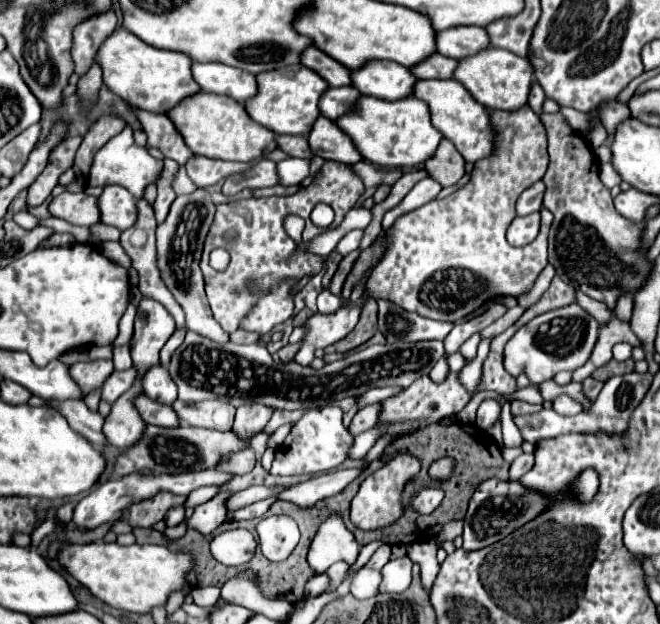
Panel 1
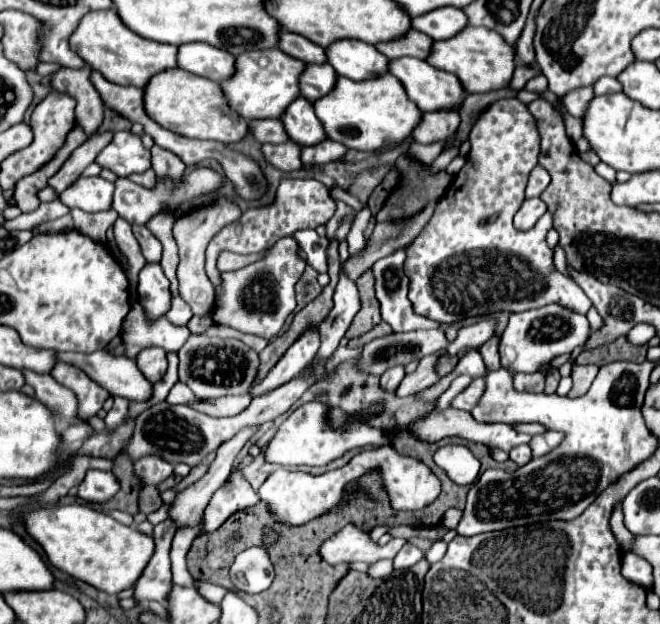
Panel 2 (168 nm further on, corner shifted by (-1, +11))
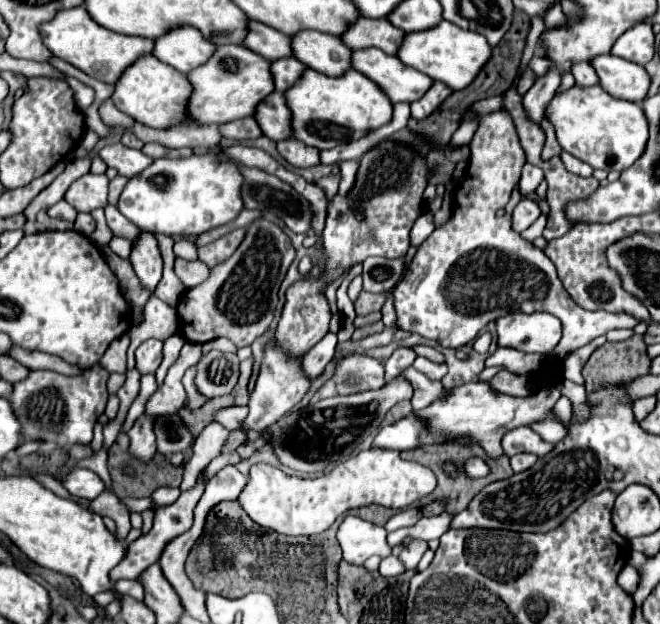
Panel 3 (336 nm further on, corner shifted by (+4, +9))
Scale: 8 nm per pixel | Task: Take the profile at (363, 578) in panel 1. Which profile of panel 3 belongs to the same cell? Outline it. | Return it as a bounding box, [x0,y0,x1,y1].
[380,556,406,576]

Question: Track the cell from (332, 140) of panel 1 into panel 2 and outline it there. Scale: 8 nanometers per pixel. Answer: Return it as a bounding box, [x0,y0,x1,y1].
[281,98,327,146]

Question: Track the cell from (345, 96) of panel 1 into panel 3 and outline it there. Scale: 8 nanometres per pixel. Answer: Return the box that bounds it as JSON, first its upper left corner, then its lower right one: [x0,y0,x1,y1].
[270,56,306,92]

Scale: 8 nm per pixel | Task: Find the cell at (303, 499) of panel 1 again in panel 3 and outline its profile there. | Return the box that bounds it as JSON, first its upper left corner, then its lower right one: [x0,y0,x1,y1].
[238,448,436,534]

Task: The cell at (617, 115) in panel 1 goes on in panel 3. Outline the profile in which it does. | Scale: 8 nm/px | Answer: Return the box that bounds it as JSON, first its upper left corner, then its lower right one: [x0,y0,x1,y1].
[570,62,598,86]

